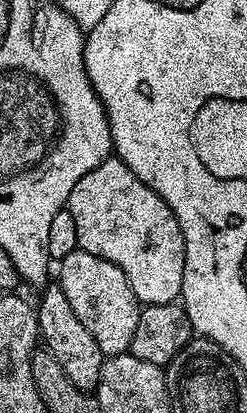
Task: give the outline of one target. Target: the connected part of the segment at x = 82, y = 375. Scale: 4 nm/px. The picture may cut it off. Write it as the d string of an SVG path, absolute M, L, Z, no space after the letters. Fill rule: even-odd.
M49 285L40 292L41 300L36 300L37 330L44 346L53 354L55 361L71 377L71 382L79 385L79 389L93 393L97 390L99 373L103 369L107 356L95 345L95 337L87 333L83 321L75 317L67 297L59 285ZM42 294L42 295L41 295Z

